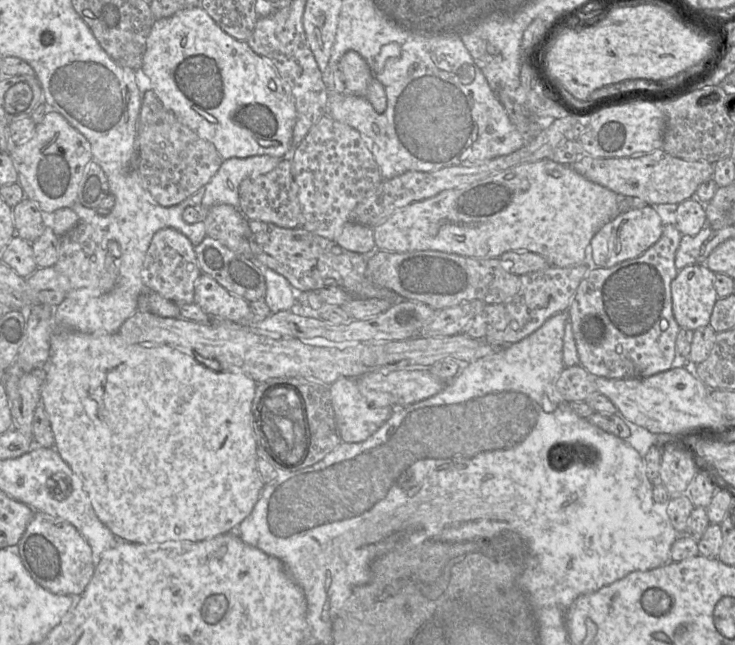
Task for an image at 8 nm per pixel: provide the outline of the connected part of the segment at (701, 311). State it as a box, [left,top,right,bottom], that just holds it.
[671,264,718,330]

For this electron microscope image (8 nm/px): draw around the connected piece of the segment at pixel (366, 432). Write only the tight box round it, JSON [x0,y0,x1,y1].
[329,378,394,443]

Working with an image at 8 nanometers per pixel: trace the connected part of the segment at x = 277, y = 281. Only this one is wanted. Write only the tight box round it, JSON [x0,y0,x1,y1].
[261,266,297,313]

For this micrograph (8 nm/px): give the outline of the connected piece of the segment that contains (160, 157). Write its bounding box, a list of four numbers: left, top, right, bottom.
[136,110,223,207]

